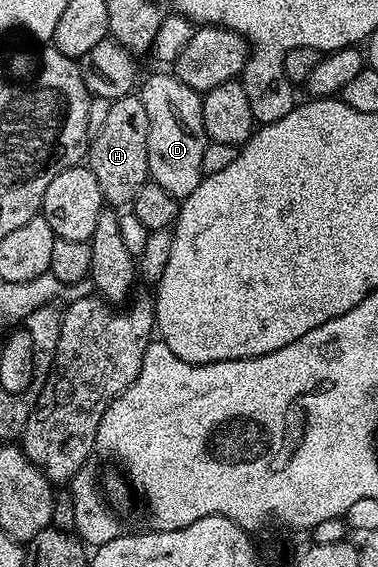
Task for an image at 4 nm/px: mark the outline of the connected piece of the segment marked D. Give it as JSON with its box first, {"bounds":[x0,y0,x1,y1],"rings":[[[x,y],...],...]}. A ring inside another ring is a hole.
{"bounds":[139,70,207,202],"rings":[[[157,70],[154,76],[144,77],[139,88],[143,110],[147,110],[147,162],[152,183],[163,186],[178,202],[199,186],[203,170],[203,150],[207,143],[203,126],[202,93],[191,90],[169,70]]]}

